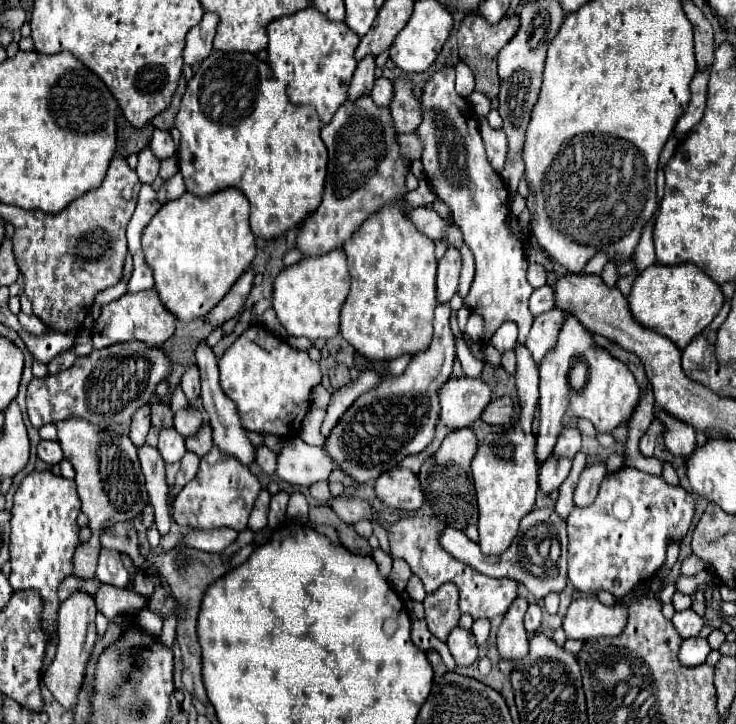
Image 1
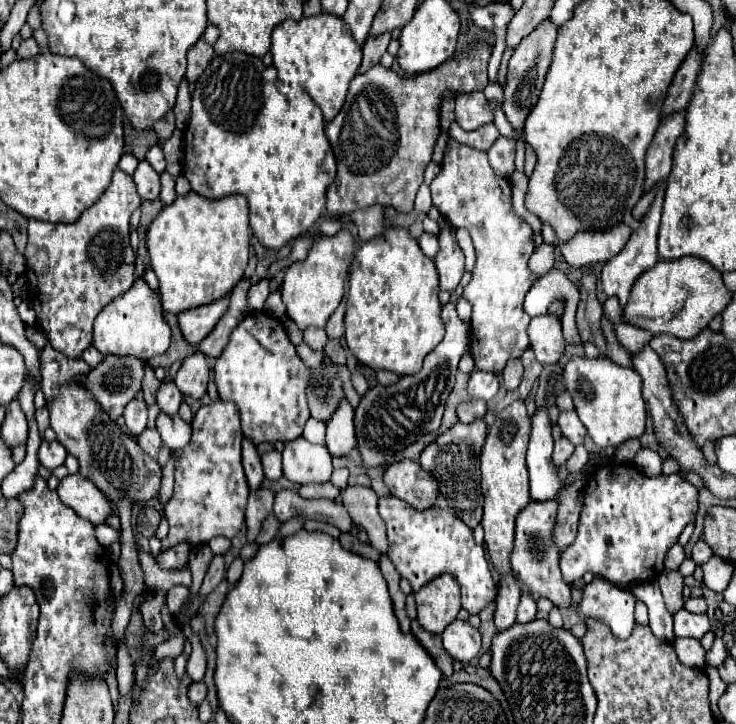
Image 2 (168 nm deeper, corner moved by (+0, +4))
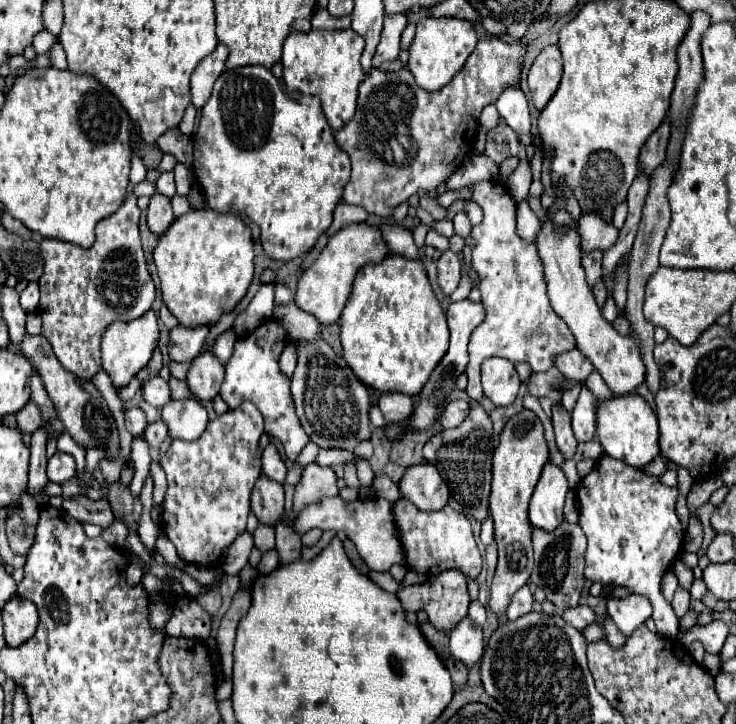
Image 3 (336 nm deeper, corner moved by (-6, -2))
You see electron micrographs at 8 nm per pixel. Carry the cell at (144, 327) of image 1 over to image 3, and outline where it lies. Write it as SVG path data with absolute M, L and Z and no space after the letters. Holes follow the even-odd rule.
M153 310L145 312L143 316L123 322L123 320L115 320L105 328L103 334L103 342L101 342L101 358L103 358L103 368L107 370L107 374L113 380L113 386L123 386L129 384L129 380L147 366L147 362L153 356L153 350L159 346L159 324L157 324L157 316L153 314Z

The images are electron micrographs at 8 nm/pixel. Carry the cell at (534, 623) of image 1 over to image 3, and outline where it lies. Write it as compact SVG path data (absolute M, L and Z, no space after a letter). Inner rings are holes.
M523 586L523 588L513 596L513 600L511 600L509 608L507 608L507 618L509 618L509 620L517 620L517 618L529 614L529 612L531 612L531 606L533 606L533 594L531 594L531 590L529 590L527 586Z

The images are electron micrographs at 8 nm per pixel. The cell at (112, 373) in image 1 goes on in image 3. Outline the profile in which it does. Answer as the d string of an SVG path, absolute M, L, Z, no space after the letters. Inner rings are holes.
M133 378L127 386L123 386L123 388L115 388L115 390L117 390L117 396L119 396L121 402L129 402L129 400L141 390L141 384L137 382L137 378Z

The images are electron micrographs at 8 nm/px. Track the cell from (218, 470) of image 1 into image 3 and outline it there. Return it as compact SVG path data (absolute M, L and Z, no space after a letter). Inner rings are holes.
M243 402L239 408L211 420L201 438L193 442L173 440L161 458L169 484L163 502L165 534L175 544L181 560L215 566L223 550L245 532L251 488L261 474L261 458L257 456L261 434L261 412L251 402Z

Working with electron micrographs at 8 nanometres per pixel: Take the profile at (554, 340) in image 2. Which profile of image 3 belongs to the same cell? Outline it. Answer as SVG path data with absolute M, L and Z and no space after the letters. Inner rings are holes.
M577 348L567 350L563 354L555 356L555 366L559 368L559 372L567 378L567 380L579 380L585 382L587 376L595 370L591 360L587 360L587 356L583 356Z

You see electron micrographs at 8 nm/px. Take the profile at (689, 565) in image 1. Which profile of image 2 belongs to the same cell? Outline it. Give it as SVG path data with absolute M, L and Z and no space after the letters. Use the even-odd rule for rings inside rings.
M699 540L695 546L693 546L693 552L691 552L691 558L695 564L705 564L709 558L713 556L709 544L705 544L703 540Z

